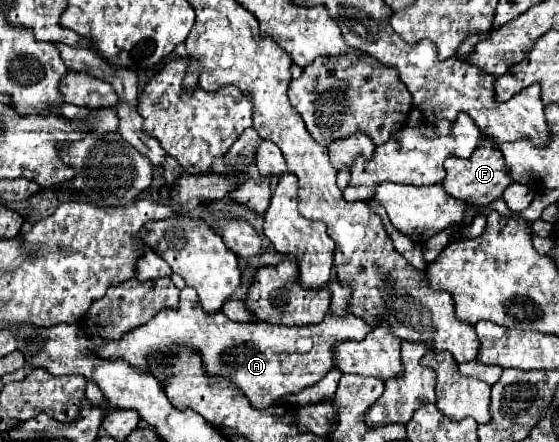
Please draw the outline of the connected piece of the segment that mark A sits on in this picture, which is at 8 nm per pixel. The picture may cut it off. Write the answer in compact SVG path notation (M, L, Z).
M184 287L178 309L162 309L148 323L126 333L120 341L104 341L100 357L124 359L136 369L150 371L148 359L152 353L160 351L166 355L170 347L188 345L200 351L208 375L230 379L256 409L266 409L284 395L300 393L302 389L316 385L334 367L334 345L338 345L338 341L362 341L370 329L372 327L356 315L326 315L322 323L306 327L234 323L222 311L212 315L204 313L194 289Z

